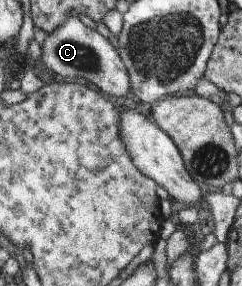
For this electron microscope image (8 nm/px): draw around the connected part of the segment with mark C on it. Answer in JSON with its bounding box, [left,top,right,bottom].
[38,16,132,101]

